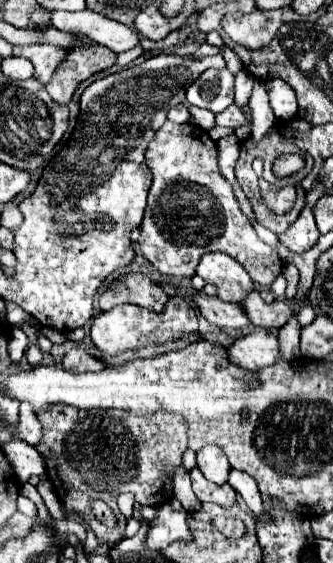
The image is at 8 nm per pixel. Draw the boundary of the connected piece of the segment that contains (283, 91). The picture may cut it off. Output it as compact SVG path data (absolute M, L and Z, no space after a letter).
M269 80L265 82L265 90L269 94L269 104L277 120L285 122L297 116L297 96L295 90L285 80Z

